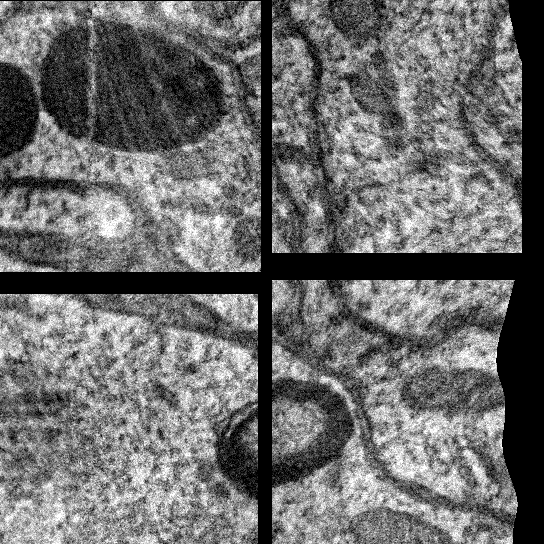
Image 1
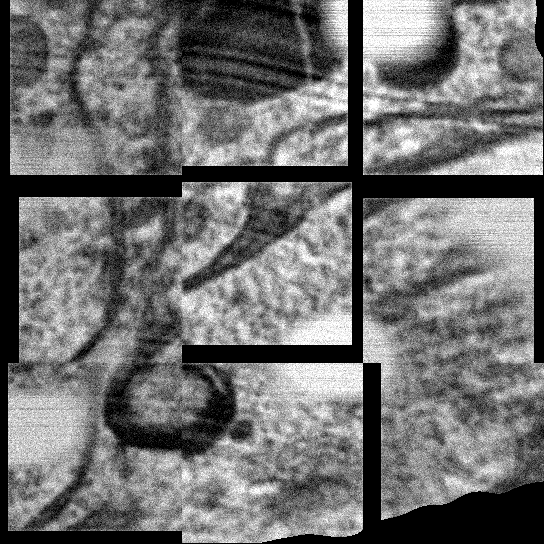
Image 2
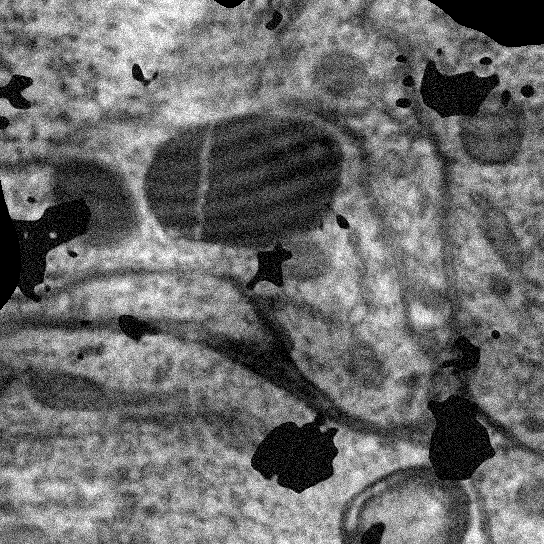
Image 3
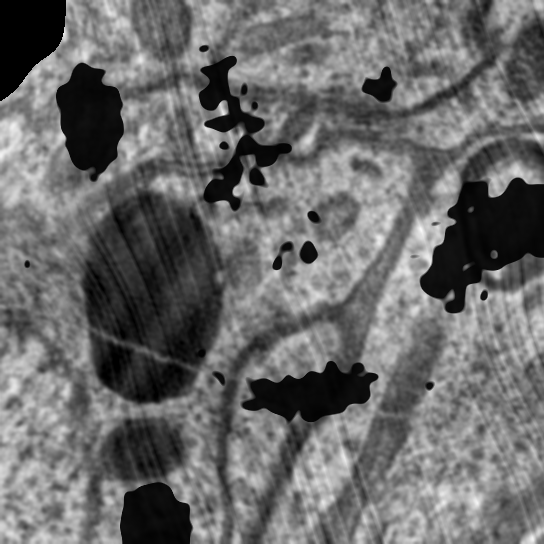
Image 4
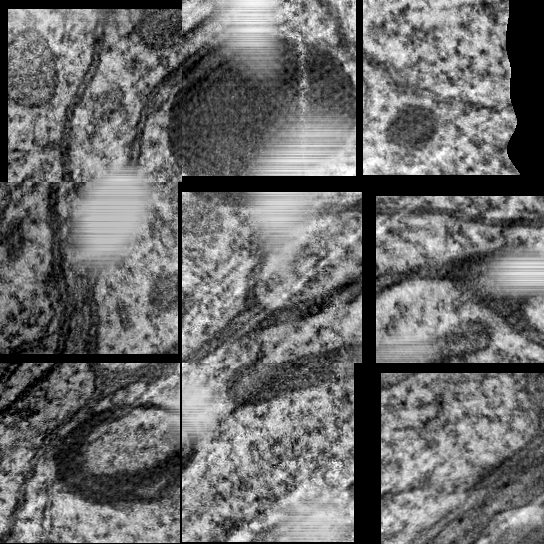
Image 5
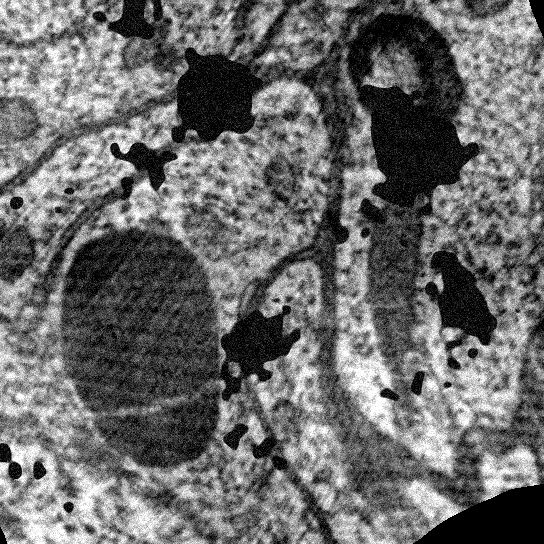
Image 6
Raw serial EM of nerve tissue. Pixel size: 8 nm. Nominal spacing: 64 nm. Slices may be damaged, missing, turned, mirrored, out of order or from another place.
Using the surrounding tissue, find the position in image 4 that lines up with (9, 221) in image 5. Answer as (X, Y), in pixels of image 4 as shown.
(306, 46)

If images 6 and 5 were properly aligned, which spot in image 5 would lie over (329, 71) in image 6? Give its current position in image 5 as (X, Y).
(104, 395)

